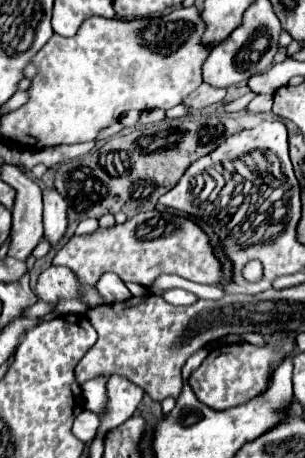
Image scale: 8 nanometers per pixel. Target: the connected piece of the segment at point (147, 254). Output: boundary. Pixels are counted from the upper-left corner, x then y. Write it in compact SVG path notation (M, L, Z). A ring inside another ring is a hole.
M139 212L125 224L113 228L99 228L91 236L73 236L53 258L53 266L67 266L75 272L79 282L95 286L99 276L115 272L123 282L135 282L145 288L153 284L159 274L177 274L197 284L217 286L223 280L221 262L217 260L209 236L187 216L169 212Z

